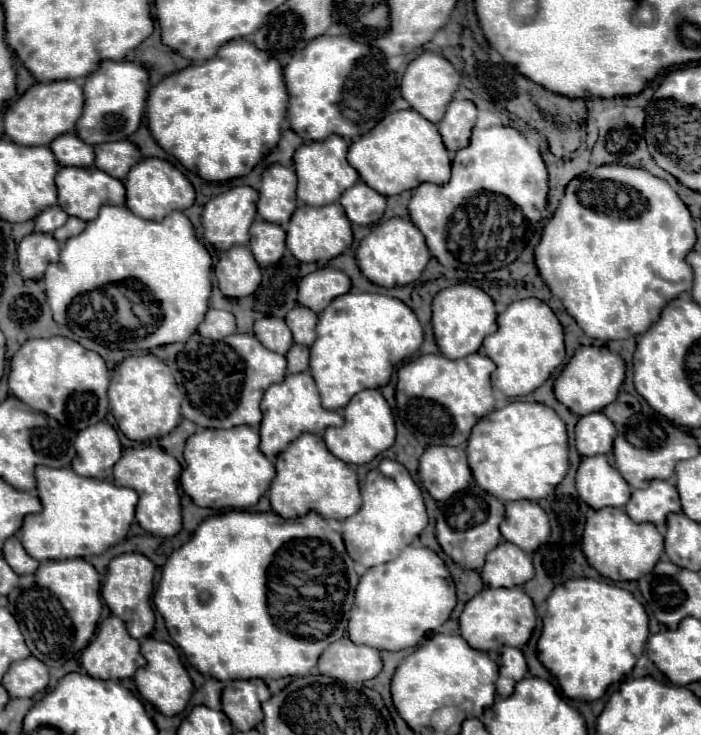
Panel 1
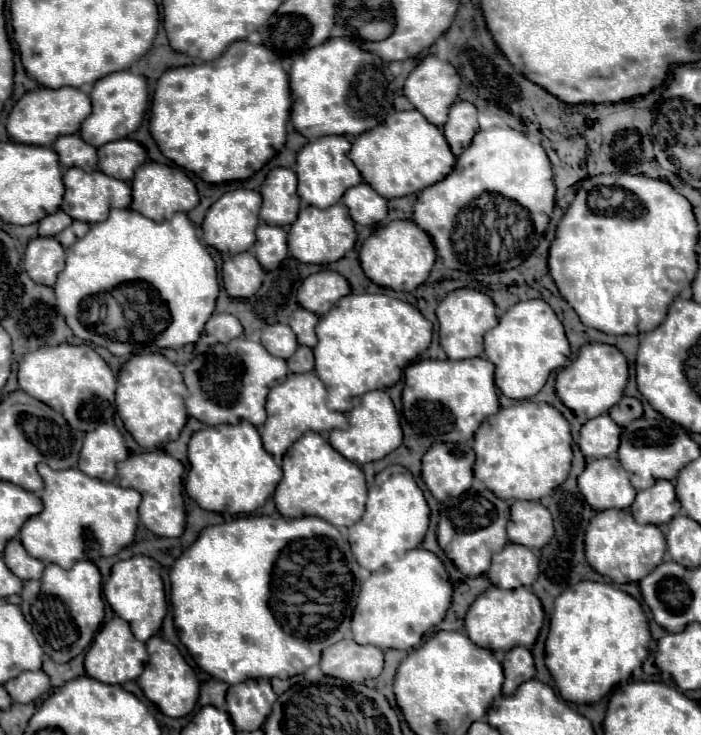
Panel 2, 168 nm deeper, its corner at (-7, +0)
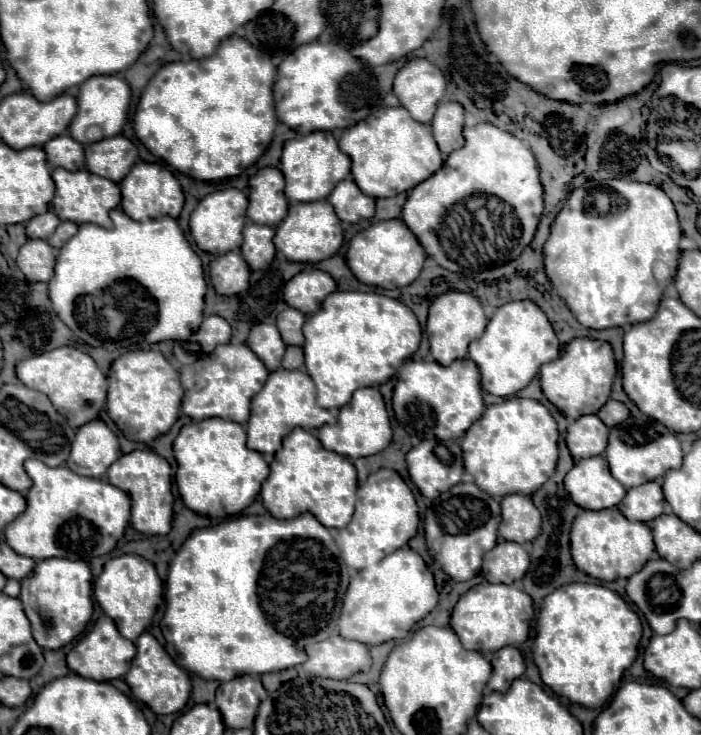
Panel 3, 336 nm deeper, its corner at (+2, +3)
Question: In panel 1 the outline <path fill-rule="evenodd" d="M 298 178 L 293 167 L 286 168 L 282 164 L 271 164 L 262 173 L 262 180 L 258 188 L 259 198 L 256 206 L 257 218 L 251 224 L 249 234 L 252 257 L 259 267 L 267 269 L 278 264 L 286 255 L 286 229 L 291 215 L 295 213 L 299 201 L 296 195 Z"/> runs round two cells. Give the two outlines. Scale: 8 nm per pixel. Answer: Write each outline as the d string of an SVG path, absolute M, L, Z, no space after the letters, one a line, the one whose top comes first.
M271 164L262 173L256 206L257 218L287 226L299 201L296 195L298 178L293 167Z
M256 218L251 224L249 234L250 242L247 246L251 249L252 257L255 257L255 261L263 269L278 264L288 253L285 226Z

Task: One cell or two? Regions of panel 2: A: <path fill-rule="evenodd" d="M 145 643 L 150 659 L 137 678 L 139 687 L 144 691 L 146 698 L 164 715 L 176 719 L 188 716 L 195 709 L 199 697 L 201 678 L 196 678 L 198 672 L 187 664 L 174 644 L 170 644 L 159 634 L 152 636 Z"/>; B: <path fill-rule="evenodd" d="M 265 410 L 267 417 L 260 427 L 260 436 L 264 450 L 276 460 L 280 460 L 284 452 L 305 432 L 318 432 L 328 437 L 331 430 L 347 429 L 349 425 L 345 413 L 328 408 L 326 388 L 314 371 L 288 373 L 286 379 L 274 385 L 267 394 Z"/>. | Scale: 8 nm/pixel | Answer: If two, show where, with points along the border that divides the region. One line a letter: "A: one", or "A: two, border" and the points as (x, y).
A: one
B: one

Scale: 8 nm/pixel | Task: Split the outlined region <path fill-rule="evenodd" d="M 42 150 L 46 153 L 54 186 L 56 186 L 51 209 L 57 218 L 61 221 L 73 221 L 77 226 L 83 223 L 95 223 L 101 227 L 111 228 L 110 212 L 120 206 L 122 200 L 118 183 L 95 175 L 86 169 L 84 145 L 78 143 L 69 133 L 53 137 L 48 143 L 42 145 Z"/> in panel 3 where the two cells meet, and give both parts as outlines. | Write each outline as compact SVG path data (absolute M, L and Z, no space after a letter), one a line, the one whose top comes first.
M69 133L53 137L48 143L42 145L42 150L46 153L51 169L63 167L67 171L79 171L86 168L84 145L78 143Z
M63 167L51 169L55 196L52 199L51 209L61 221L73 221L81 225L83 223L95 223L101 227L111 228L110 212L120 206L122 195L120 186L105 177L95 175L83 168L79 171L67 171Z

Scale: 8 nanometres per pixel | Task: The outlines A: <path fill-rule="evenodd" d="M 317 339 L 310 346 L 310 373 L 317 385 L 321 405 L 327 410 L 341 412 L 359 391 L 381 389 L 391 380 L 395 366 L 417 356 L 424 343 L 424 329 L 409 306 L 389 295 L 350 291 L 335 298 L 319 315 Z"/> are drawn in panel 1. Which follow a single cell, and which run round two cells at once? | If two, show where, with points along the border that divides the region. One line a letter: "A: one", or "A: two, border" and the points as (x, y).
A: one

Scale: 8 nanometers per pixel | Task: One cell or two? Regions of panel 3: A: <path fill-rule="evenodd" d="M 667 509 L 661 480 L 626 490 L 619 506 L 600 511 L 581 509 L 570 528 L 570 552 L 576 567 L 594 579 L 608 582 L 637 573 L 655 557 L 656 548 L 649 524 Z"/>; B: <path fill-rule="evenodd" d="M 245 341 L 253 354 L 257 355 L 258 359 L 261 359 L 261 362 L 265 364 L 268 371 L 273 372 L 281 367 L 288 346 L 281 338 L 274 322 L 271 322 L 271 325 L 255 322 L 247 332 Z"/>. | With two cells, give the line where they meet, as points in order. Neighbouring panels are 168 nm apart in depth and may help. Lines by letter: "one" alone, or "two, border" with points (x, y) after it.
A: two, border (618, 506), (619, 510), (630, 520), (648, 524)
B: one

